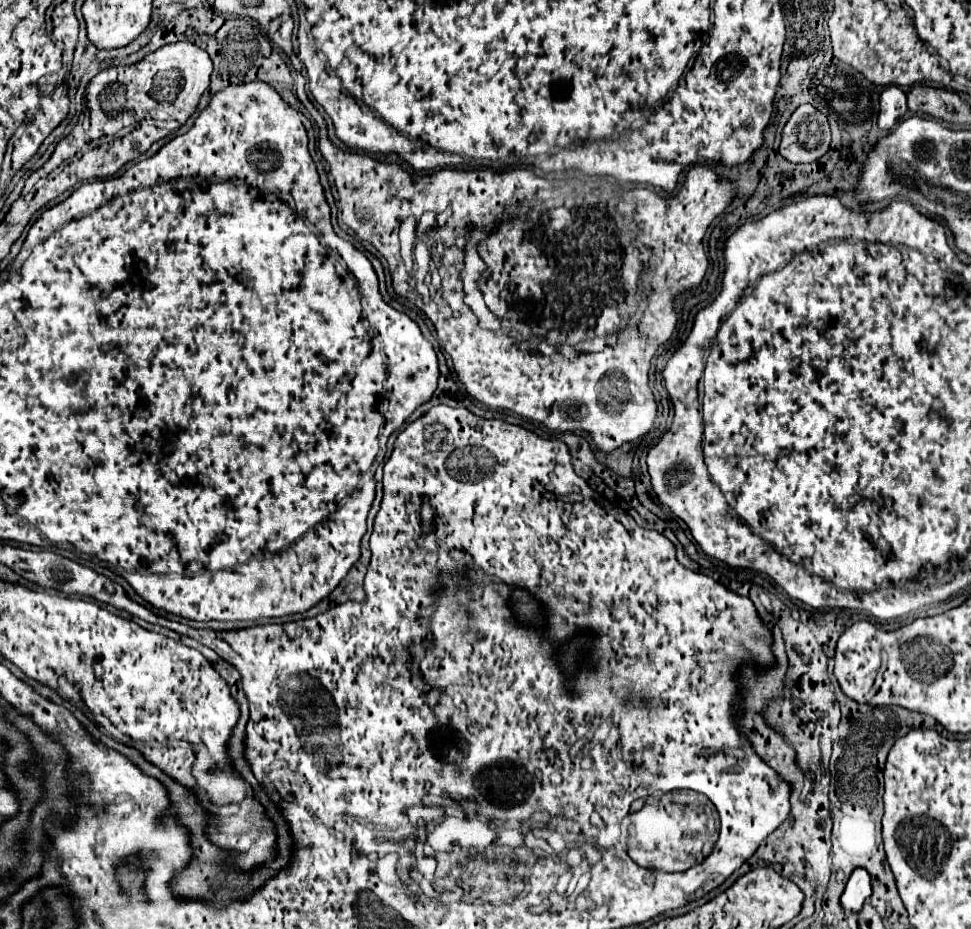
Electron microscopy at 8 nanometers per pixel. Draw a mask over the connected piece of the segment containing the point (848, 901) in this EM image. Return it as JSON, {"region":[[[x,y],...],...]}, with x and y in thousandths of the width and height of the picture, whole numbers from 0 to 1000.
{"region":[[[881,934],[874,949],[872,949],[872,956],[866,964],[868,977],[885,982],[885,977],[889,975],[889,971],[895,964],[897,964],[897,943],[891,934]]]}

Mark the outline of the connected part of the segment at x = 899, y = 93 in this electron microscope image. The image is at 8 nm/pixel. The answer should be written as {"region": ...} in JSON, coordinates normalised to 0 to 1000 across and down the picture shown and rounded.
{"region":[[[913,93],[905,103],[905,138],[918,140],[934,123],[934,105],[926,93]]]}

